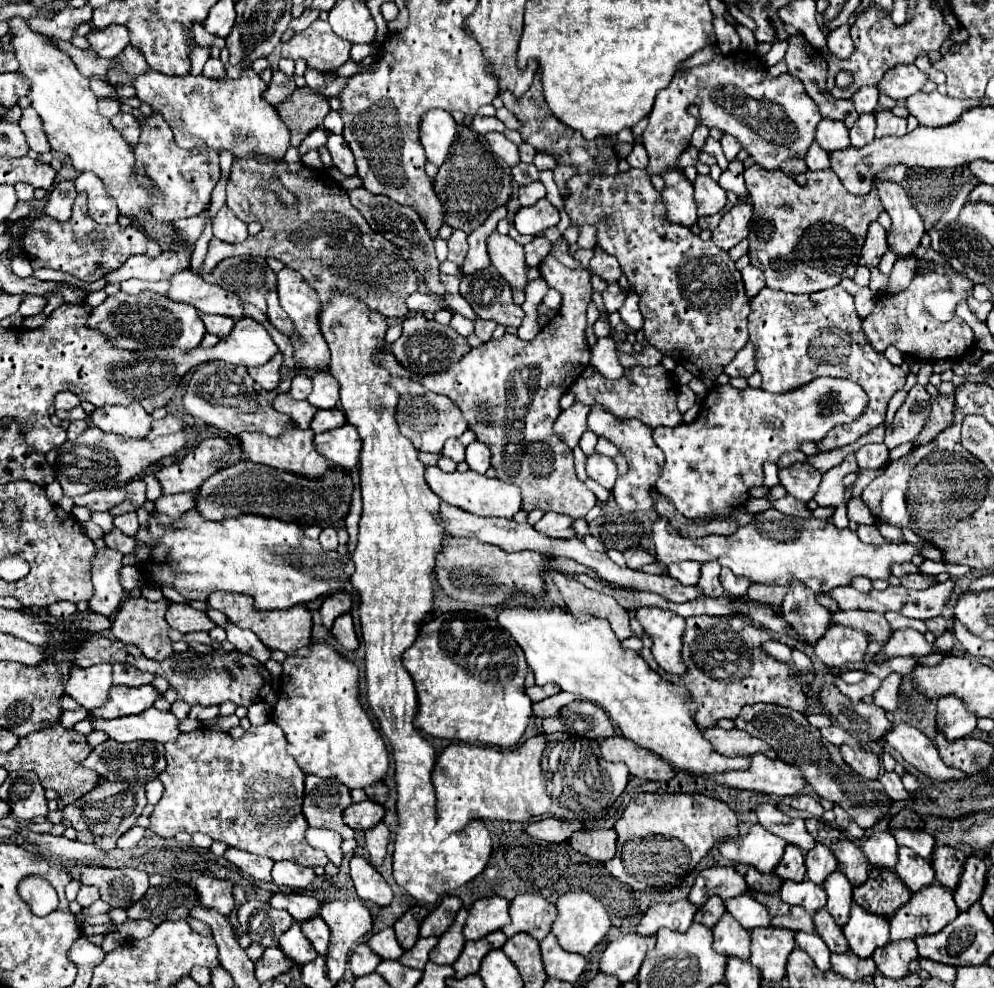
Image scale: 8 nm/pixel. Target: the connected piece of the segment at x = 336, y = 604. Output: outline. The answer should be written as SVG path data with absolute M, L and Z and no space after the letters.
M338 591L338 595L330 595L324 599L322 607L320 607L320 615L322 615L322 623L326 629L332 627L334 619L346 611L352 609L352 593L348 591Z

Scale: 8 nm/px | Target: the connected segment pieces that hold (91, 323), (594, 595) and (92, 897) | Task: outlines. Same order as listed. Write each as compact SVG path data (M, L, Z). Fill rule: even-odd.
M118 291L116 295L108 295L106 301L92 309L88 317L88 327L94 327L108 335L116 347L126 351L148 351L164 347L180 347L184 351L200 345L206 329L202 327L200 313L184 303L176 303L166 295L158 295L152 291L142 291L140 295L128 295Z
M556 573L552 577L552 581L560 589L570 613L574 613L578 617L590 615L590 617L608 619L612 623L612 631L616 633L616 637L620 641L634 635L630 629L630 623L628 623L628 613L610 595L592 591L586 585L578 583L576 579L562 575L562 573Z
M82 885L80 891L78 891L78 897L76 897L76 901L78 901L82 907L88 907L88 905L92 905L92 903L98 901L98 899L100 899L98 889L96 889L96 887L90 887L90 885Z

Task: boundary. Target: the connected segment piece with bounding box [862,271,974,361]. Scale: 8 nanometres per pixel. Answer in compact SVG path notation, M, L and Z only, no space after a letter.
M932 271L926 275L918 273L914 277L912 285L898 295L880 295L874 311L862 321L862 329L868 337L868 343L876 351L884 351L888 345L894 345L904 355L910 355L916 359L926 359L926 361L962 357L974 345L974 333L968 327L968 323L962 321L960 317L952 317L950 321L940 323L934 317L930 317L922 305L922 299L928 293L942 291L942 289L948 289L946 275Z

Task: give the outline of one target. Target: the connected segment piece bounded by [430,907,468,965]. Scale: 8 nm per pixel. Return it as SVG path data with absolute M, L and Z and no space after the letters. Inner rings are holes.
M462 907L458 911L458 915L454 917L454 923L450 925L450 929L446 933L440 935L440 941L438 945L430 951L430 957L438 957L438 959L432 959L436 965L452 965L450 961L452 959L446 959L446 957L456 957L462 953L464 949L464 935L462 935L462 927L464 927L464 921L468 917L468 911Z

